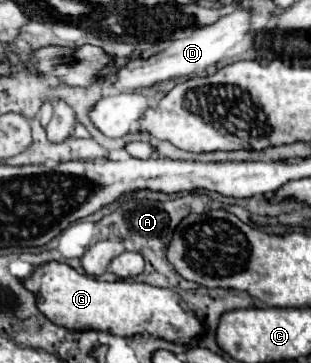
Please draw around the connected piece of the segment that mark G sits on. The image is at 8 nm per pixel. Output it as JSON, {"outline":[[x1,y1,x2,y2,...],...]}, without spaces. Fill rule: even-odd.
{"outline":[[47,263,23,281,29,291,37,295,37,307,55,325,73,331,103,331,117,337,151,335,177,345,191,345,195,337,203,335,201,317,173,291,147,283,115,281,107,283,89,275,81,275,65,263]]}

